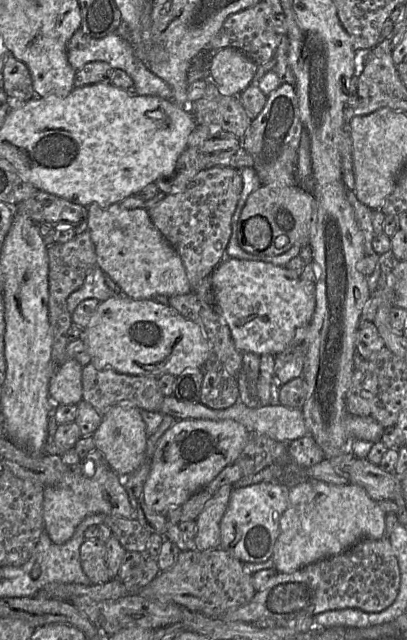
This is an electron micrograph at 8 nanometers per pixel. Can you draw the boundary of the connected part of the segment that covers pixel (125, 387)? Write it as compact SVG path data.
M92 363L82 368L82 390L82 401L91 404L102 414L121 401L130 401L139 409L160 412L160 407L165 398L155 377L122 374L109 369L97 369Z

